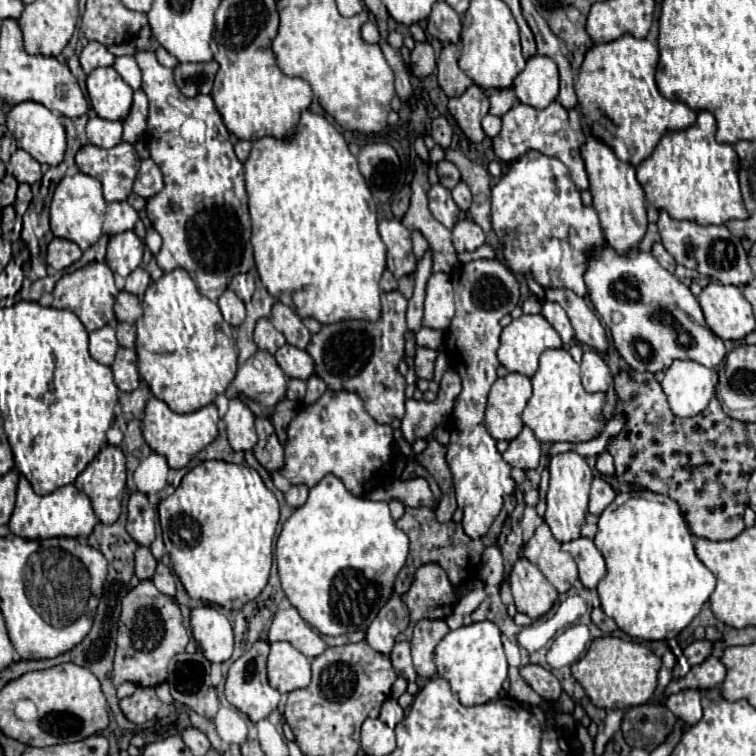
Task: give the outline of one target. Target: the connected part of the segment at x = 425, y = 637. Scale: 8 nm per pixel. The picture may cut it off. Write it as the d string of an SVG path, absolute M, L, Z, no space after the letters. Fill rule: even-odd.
M421 619L415 625L413 639L411 639L411 655L413 655L413 667L419 677L431 679L437 673L433 663L433 651L447 633L449 627L445 625L445 621Z

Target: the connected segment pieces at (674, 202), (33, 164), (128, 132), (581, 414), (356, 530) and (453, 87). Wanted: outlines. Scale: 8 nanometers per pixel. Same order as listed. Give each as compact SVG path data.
M699 111L695 125L681 131L667 131L657 143L655 151L637 165L637 181L641 183L647 203L669 213L671 219L687 219L699 225L725 225L729 219L745 219L745 205L741 203L737 179L737 153L733 145L715 141L715 117L709 111Z
M17 149L11 155L11 171L19 183L35 183L41 181L41 165L23 149Z
M137 89L135 95L133 95L131 113L129 113L129 117L123 121L123 141L135 143L135 141L143 139L145 129L147 129L147 111L149 111L147 95L145 95L141 89Z
M547 349L539 357L539 369L531 377L533 395L523 411L523 423L533 429L535 437L541 443L555 441L591 441L603 431L603 423L599 419L601 407L605 403L603 393L587 393L581 385L579 363L569 355L567 349Z
M327 475L309 491L307 503L295 509L293 515L283 523L277 543L277 567L281 587L289 603L311 627L331 637L367 631L369 623L377 617L377 611L387 603L395 577L405 565L409 553L409 539L401 529L395 527L389 505L385 501L369 501L349 495L345 485L335 475Z
M447 43L441 49L441 55L437 59L437 77L439 77L439 85L445 91L447 97L459 97L473 81L459 69L457 59L461 53L461 45L459 43Z

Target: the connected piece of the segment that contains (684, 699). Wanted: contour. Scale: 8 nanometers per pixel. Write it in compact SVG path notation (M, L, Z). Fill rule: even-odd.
M685 689L685 691L673 693L665 699L665 705L681 721L685 721L689 725L695 725L701 719L701 695L699 695L699 691Z

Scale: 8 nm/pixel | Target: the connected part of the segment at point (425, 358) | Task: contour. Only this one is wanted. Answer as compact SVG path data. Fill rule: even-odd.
M417 347L417 353L415 353L415 375L417 375L417 379L427 379L427 381L433 379L435 357L437 357L437 351Z

